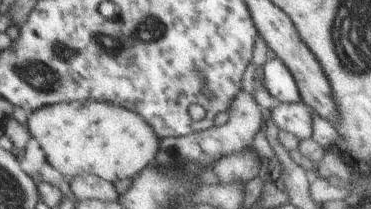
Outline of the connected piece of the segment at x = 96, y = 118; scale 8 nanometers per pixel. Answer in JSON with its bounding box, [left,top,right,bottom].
[27,100,160,181]

